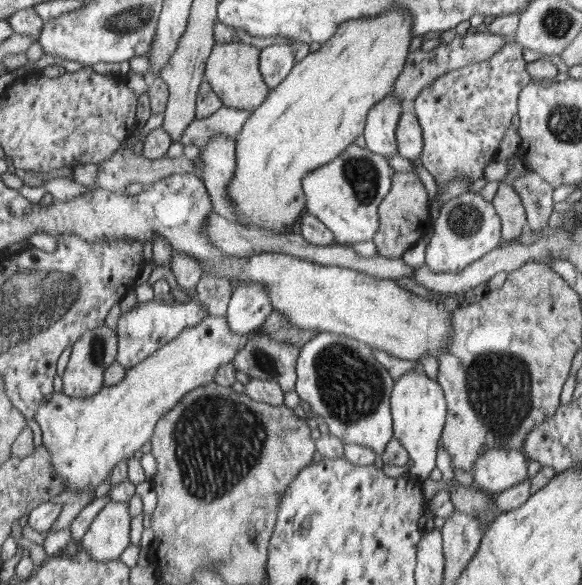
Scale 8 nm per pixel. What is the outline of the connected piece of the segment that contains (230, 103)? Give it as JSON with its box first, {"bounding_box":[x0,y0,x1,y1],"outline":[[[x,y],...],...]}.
{"bounding_box":[205,40,268,112],"outline":[[[234,40],[215,44],[207,59],[205,78],[211,83],[212,89],[219,95],[225,107],[253,112],[266,99],[268,86],[259,70],[260,52],[261,49],[254,45]]]}

